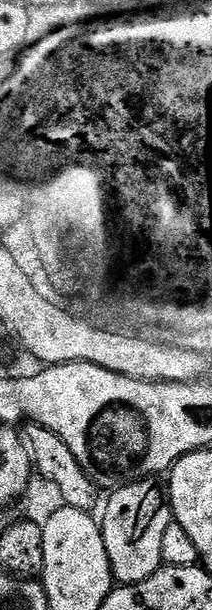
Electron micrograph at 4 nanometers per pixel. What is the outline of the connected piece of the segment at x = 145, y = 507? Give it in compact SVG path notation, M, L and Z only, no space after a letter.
M147 479L113 490L109 494L106 514L100 517L108 563L119 586L140 583L163 566L160 542L164 539L164 531L172 524L172 514L163 490L161 493L154 484Z

